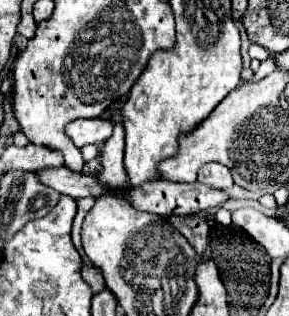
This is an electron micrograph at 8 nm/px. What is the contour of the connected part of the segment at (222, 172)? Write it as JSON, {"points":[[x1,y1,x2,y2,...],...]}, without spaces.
{"points":[[204,164,198,172,198,182,210,186,210,188,230,188,234,184,230,170,222,164]]}

